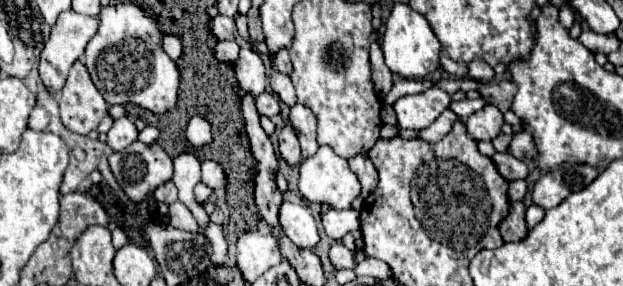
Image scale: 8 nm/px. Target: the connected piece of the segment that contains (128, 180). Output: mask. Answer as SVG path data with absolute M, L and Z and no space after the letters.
M134 141L134 143L132 143L130 147L126 147L124 151L112 153L112 155L108 157L108 161L110 161L110 169L112 169L118 185L124 189L124 193L128 195L128 199L130 199L132 203L144 201L148 193L156 191L160 185L164 185L166 181L170 181L170 179L172 179L172 173L174 173L174 169L172 169L172 159L170 159L168 153L166 153L160 145L156 145L156 143L146 145L146 143L142 143L142 141Z

